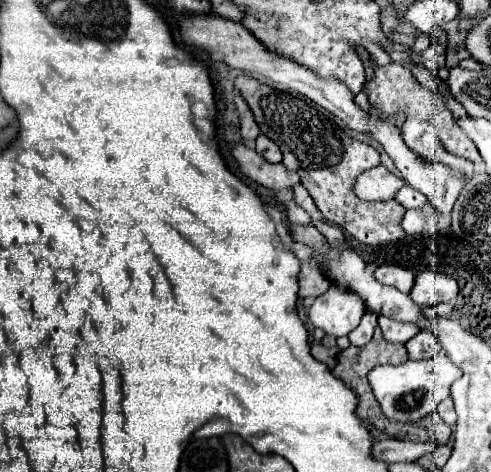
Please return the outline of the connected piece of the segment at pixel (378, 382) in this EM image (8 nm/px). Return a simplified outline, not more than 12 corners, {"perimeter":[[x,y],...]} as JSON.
{"perimeter":[[446,356],[380,364],[368,382],[386,418],[416,424],[450,396]]}

